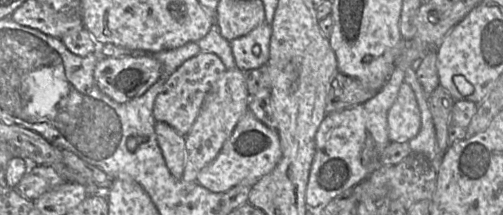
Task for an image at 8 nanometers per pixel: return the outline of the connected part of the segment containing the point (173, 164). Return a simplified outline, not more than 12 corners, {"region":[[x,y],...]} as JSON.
{"region":[[163,122],[154,130],[166,166],[181,179],[185,136]]}

